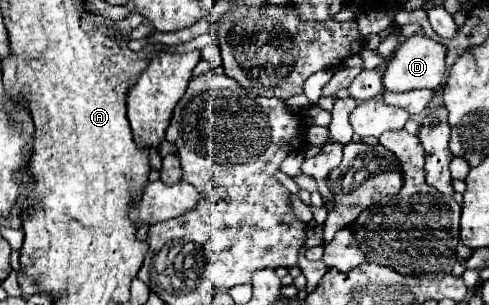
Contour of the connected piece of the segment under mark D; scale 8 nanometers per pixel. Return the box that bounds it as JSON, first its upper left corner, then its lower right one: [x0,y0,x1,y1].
[384,35,448,91]

